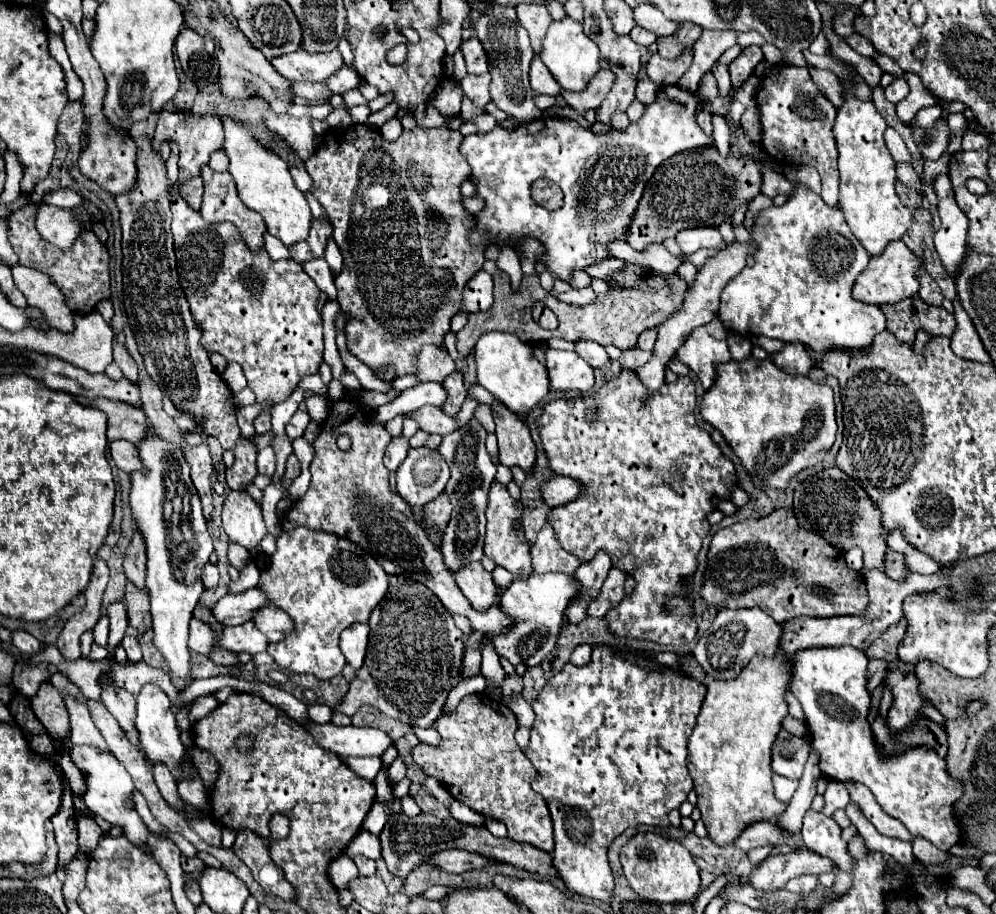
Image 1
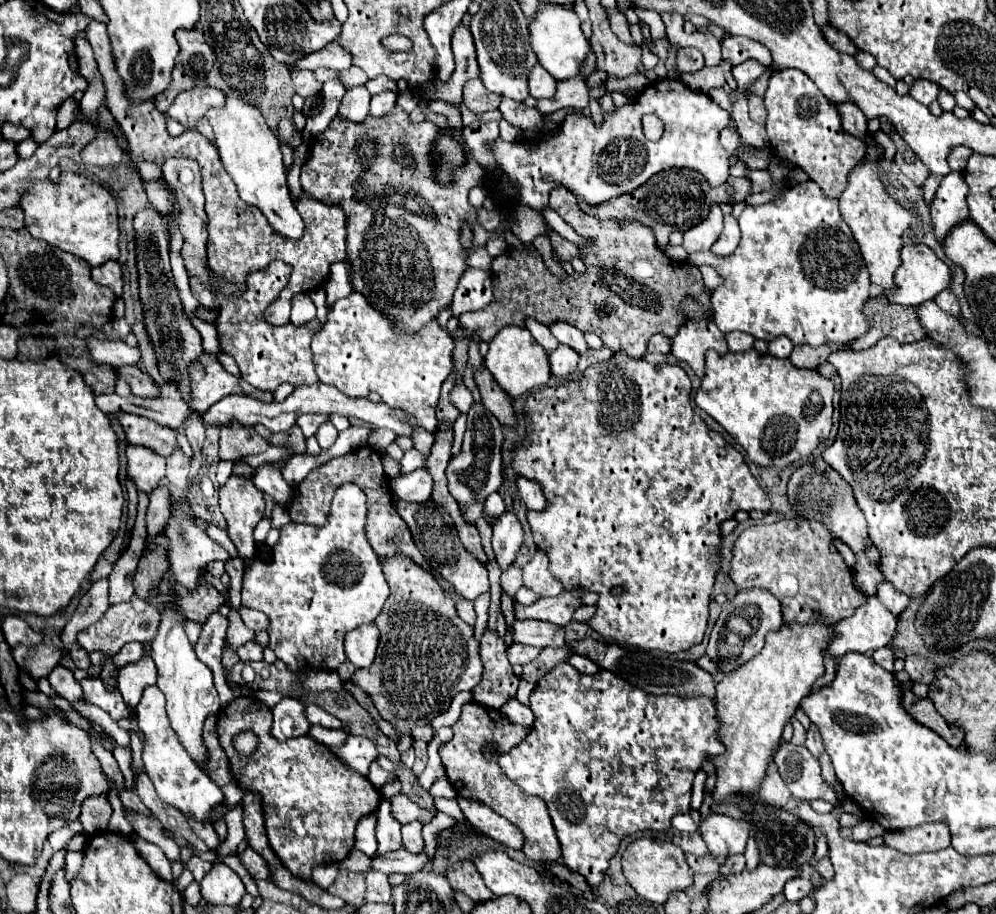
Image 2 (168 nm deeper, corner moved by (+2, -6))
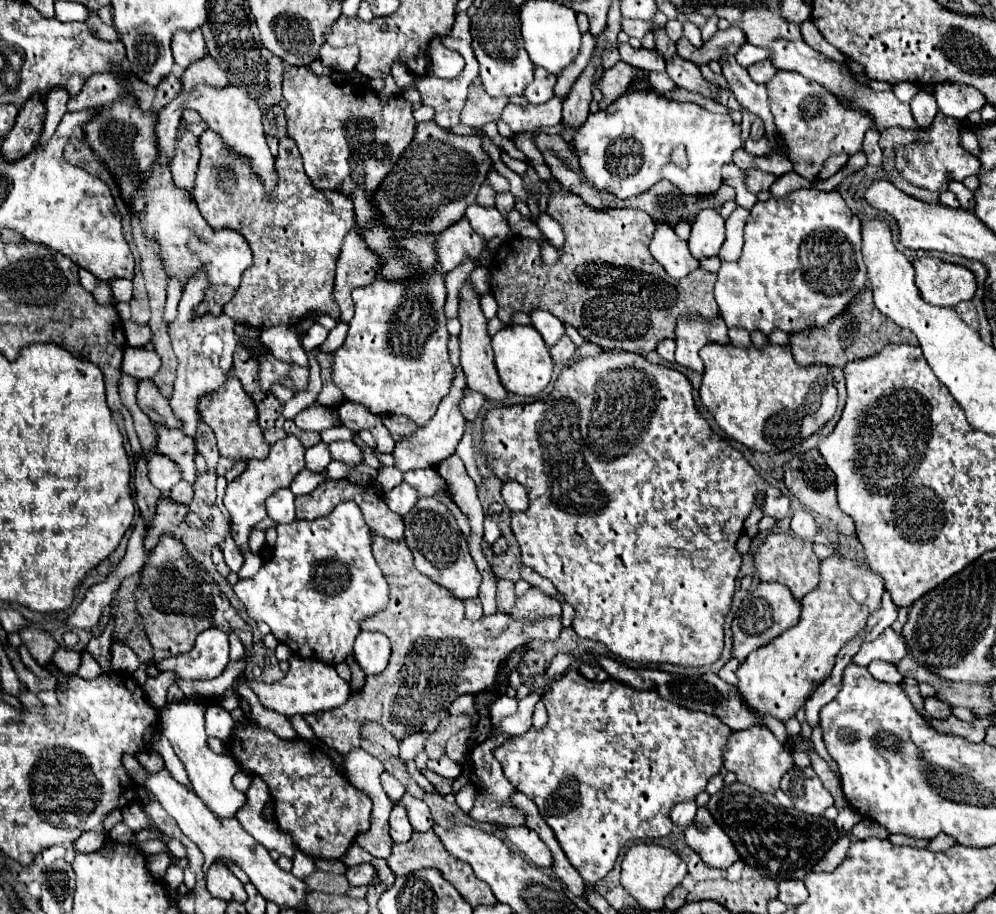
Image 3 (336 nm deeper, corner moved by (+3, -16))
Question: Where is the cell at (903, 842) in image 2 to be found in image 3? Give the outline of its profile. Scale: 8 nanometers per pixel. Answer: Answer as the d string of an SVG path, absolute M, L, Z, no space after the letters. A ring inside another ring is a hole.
M938 834L936 838L932 838L932 842L930 842L928 848L932 848L934 852L946 852L952 844L956 844L956 840L954 840L952 836L948 836L948 834Z

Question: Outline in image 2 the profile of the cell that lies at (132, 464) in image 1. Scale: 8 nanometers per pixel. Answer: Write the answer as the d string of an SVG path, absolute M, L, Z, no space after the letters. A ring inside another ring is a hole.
M127 446L127 476L137 466L137 476L129 476L139 492L155 490L165 476L165 458L143 446Z

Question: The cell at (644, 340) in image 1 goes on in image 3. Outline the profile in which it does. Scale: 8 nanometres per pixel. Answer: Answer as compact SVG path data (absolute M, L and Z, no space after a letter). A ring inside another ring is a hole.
M662 340L656 348L656 352L666 358L668 362L674 362L674 340Z

